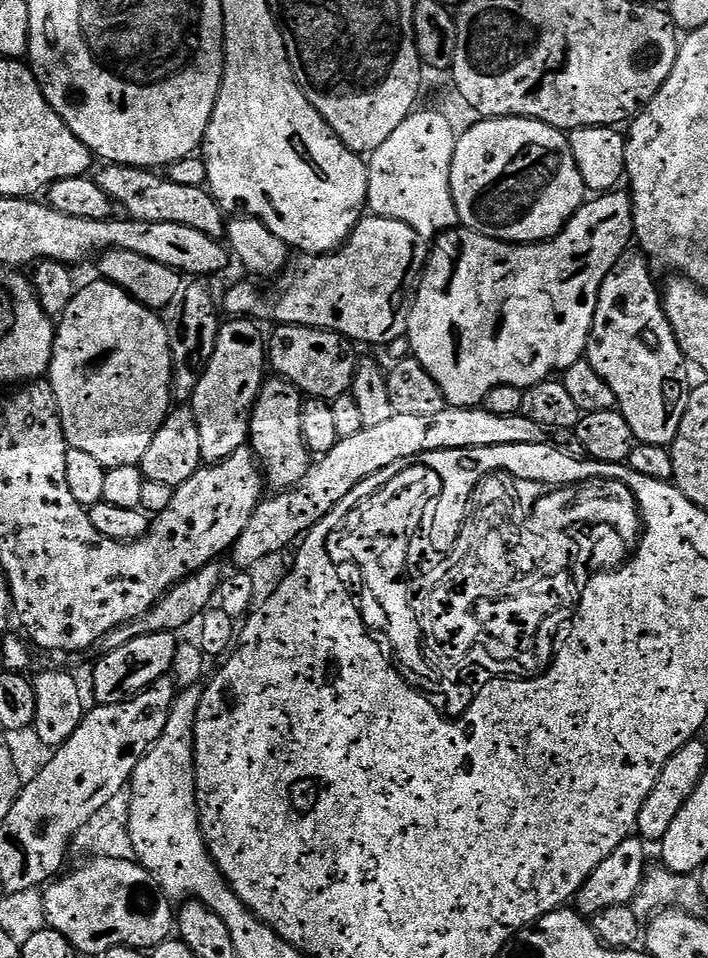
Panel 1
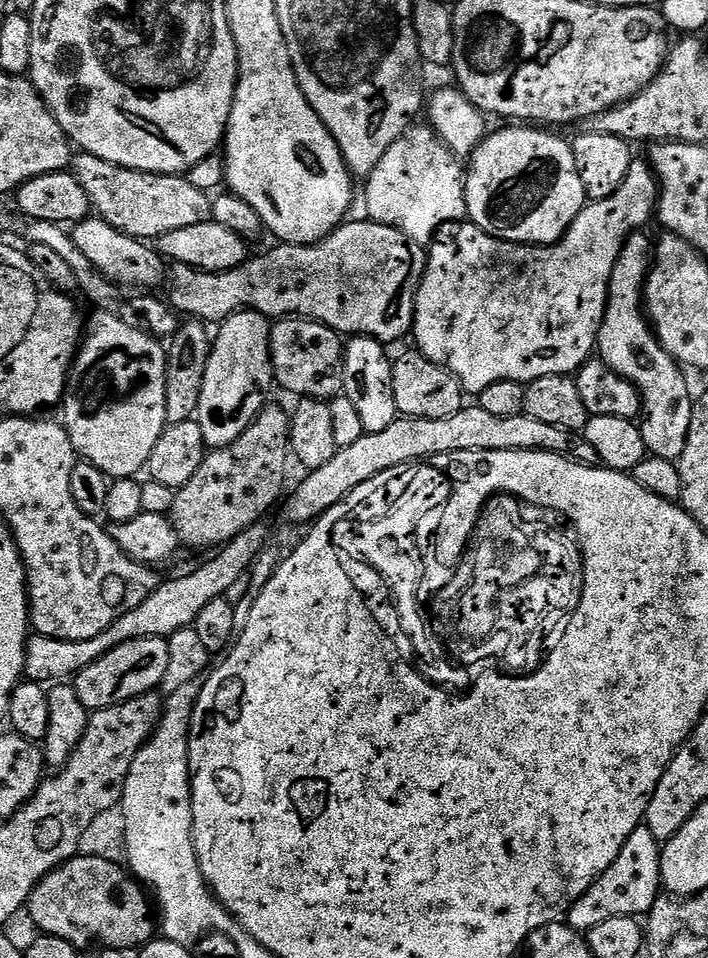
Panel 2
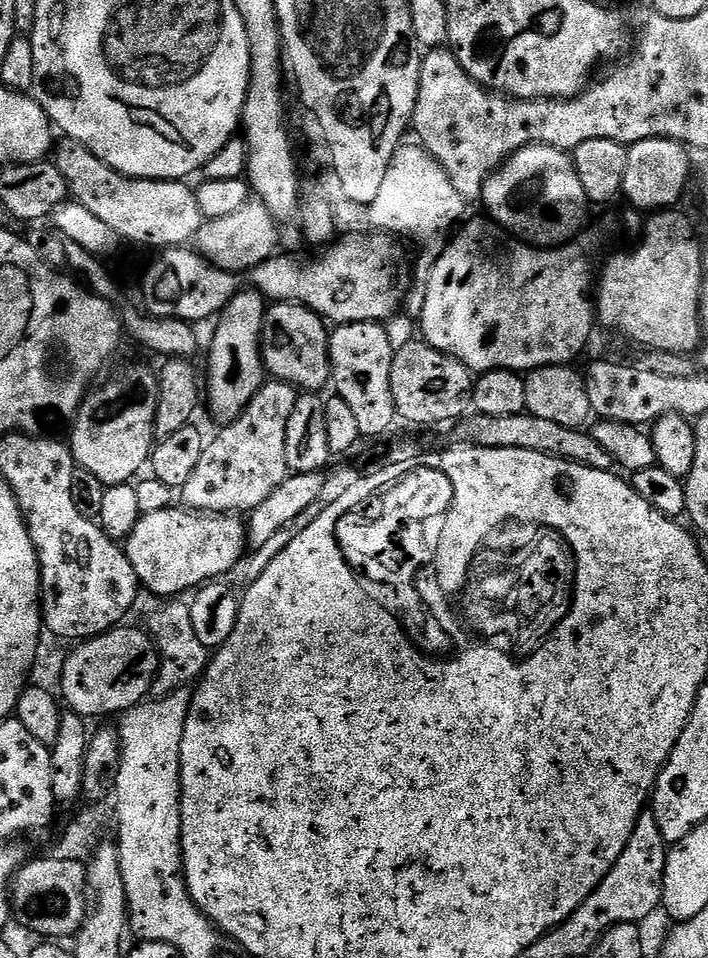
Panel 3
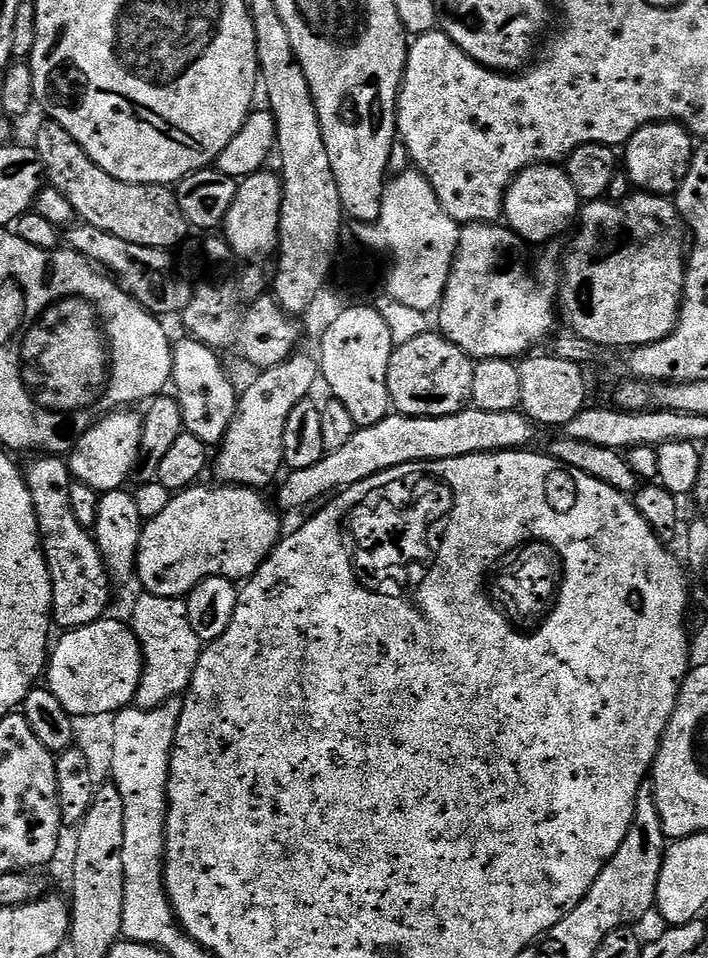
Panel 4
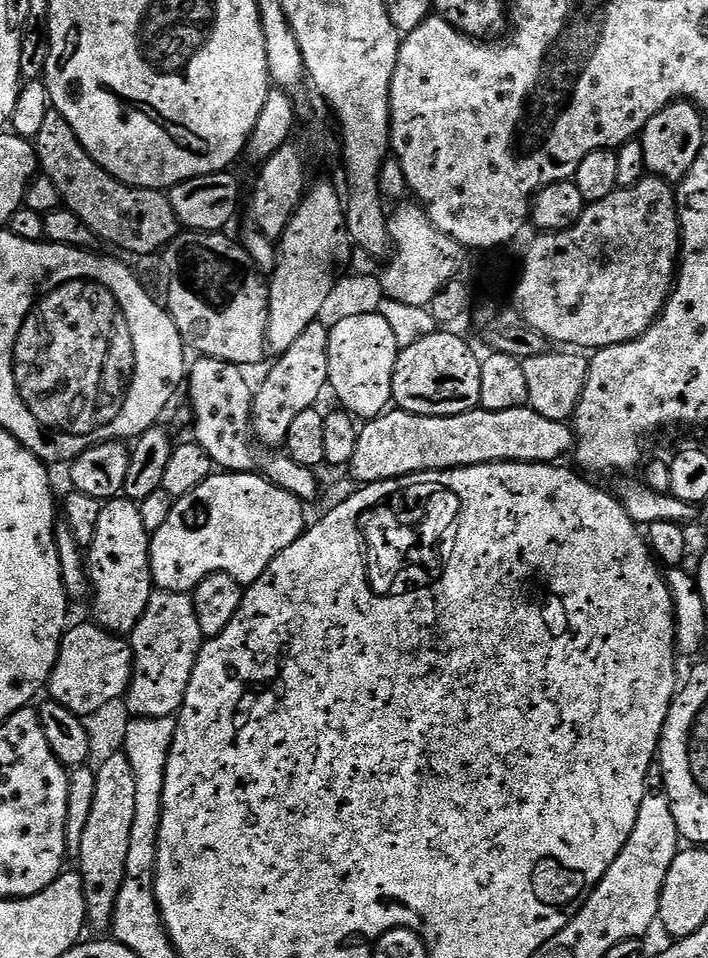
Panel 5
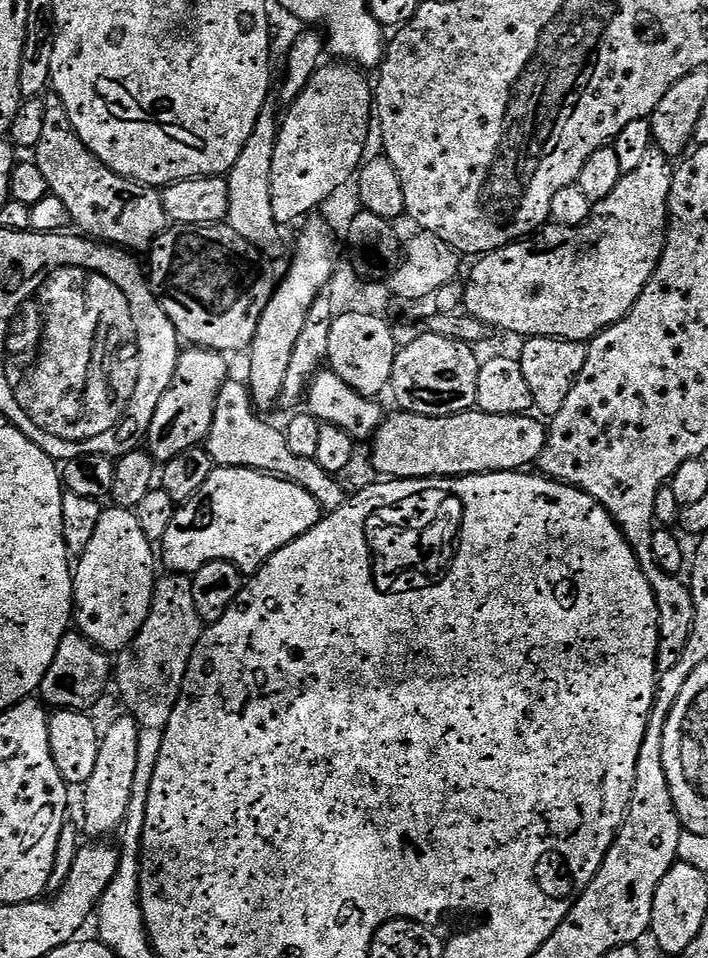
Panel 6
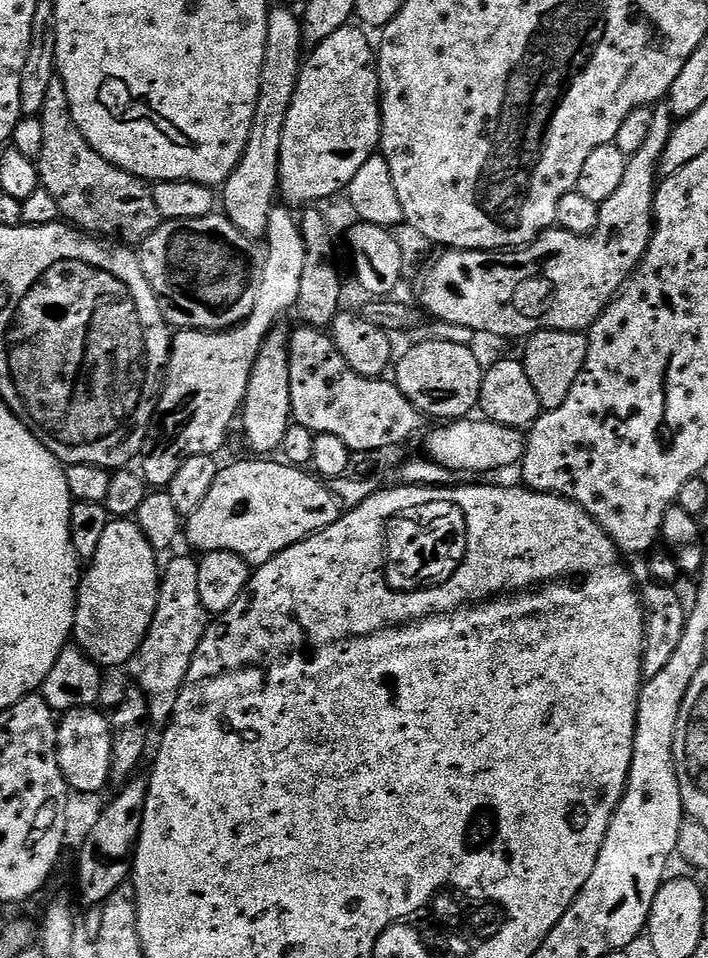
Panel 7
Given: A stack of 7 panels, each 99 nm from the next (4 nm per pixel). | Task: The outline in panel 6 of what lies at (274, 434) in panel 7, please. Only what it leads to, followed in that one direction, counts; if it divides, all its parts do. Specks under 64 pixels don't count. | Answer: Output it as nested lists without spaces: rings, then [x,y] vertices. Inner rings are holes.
[[[308,218],[303,221],[300,233],[296,236],[296,249],[292,252],[292,261],[288,264],[288,273],[284,276],[284,281],[281,284],[277,283],[272,289],[272,297],[266,302],[266,310],[262,310],[262,318],[258,318],[258,330],[254,330],[254,338],[252,339],[252,347],[247,349],[246,357],[248,356],[248,378],[246,377],[246,385],[252,396],[252,402],[257,409],[272,408],[275,404],[278,404],[280,400],[280,394],[282,386],[284,385],[286,378],[286,369],[290,366],[290,358],[294,355],[294,345],[298,342],[298,337],[302,334],[302,325],[306,323],[306,314],[310,314],[310,306],[314,306],[314,302],[319,296],[329,287],[332,280],[332,276],[335,275],[338,265],[341,263],[342,257],[340,257],[340,248],[336,245],[336,236],[332,233],[332,228],[324,220],[312,220],[316,218]]]

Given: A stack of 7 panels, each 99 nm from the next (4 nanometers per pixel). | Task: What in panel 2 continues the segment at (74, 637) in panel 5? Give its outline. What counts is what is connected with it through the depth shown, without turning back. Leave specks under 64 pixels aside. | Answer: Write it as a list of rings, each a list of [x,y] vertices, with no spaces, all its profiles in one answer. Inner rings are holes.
[[[155,636],[131,640],[110,650],[94,662],[90,662],[77,673],[74,677],[76,694],[82,706],[90,710],[109,708],[135,696],[144,696],[147,692],[161,687],[168,661],[170,661],[170,654],[168,653],[168,640],[165,637]]]

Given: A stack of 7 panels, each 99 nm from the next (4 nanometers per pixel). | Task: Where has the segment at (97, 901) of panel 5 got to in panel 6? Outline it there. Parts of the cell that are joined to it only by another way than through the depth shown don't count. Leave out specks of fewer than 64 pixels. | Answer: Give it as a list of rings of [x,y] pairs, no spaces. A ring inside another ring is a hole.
[[[123,714],[103,729],[98,750],[98,763],[94,774],[82,786],[84,792],[83,835],[88,838],[108,838],[128,818],[128,807],[134,790],[134,778],[138,770],[138,738],[141,727],[135,718]]]

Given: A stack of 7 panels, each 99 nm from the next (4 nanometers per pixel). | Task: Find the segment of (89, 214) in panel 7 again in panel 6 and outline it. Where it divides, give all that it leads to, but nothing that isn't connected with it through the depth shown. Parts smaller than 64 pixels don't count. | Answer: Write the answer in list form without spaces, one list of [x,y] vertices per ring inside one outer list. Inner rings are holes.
[[[54,94],[43,97],[46,115],[42,117],[42,138],[34,149],[34,163],[48,183],[48,191],[66,206],[72,224],[83,235],[109,246],[125,250],[151,249],[170,221],[164,209],[164,197],[155,187],[127,180],[110,170],[78,138],[62,106],[62,98]]]

